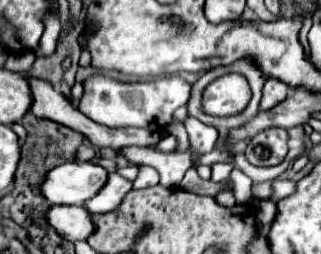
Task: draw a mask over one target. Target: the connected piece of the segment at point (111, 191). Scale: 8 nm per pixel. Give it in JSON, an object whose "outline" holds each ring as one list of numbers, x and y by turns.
{"outline":[[110,174,104,188,100,188,100,192,96,196,92,196,92,200,88,200,88,204,84,204,84,208,92,214,110,212,110,210,118,208,124,194,128,194,132,190,132,186,133,183,120,174]]}

